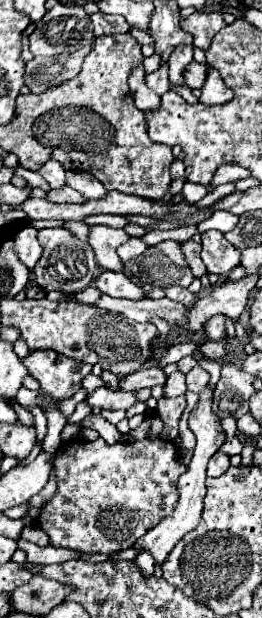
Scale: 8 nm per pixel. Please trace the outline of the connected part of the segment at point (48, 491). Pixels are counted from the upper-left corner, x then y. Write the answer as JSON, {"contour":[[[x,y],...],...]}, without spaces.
{"contour":[[[51,471],[51,477],[49,477],[49,483],[33,497],[33,507],[41,507],[47,499],[51,499],[53,495],[55,495],[55,489],[57,489],[57,483],[55,483],[55,475],[53,475],[53,471]]]}

